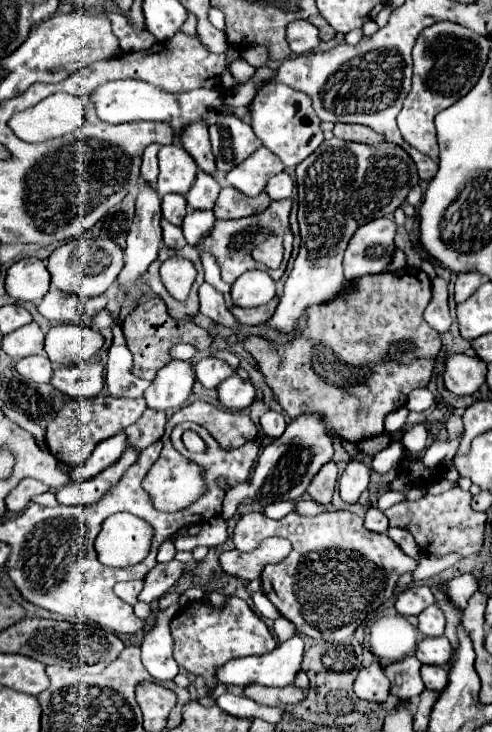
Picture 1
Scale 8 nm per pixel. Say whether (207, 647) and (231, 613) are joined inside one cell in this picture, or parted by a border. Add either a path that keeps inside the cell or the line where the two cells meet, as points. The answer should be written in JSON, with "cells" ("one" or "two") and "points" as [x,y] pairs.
{"cells":"one","points":[[222,631]]}

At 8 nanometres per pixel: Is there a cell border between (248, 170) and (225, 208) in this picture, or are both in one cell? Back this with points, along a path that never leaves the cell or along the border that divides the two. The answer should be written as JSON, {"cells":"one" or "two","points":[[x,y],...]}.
{"cells":"two","points":[[226,185],[233,186],[236,190],[251,197],[256,197],[265,191]]}

